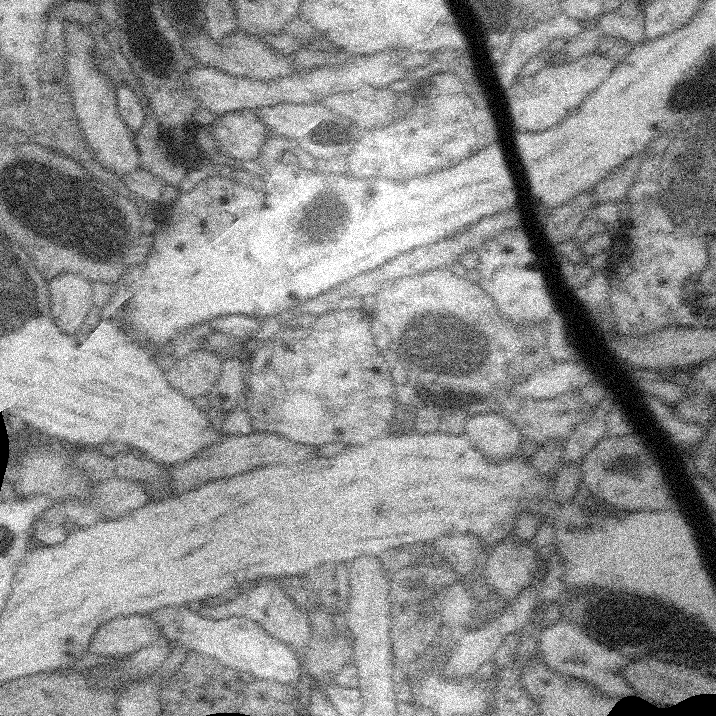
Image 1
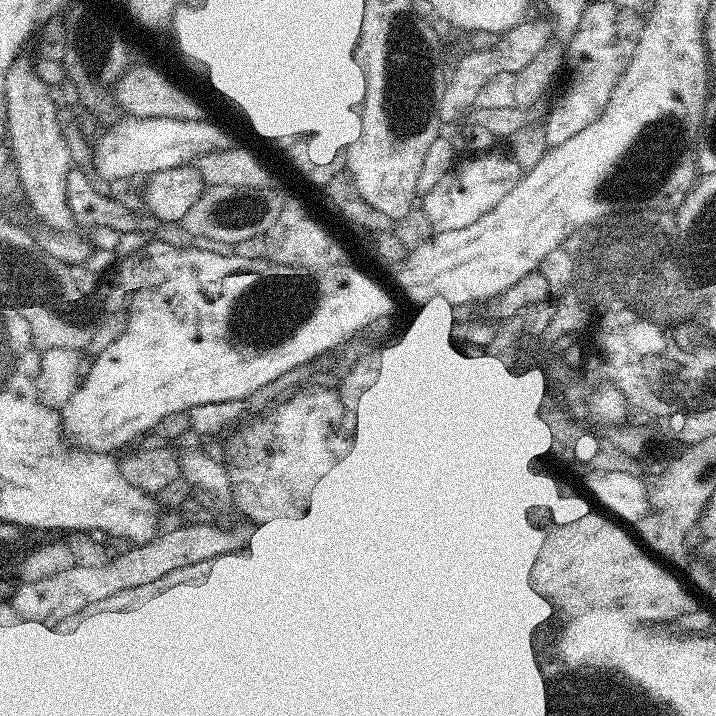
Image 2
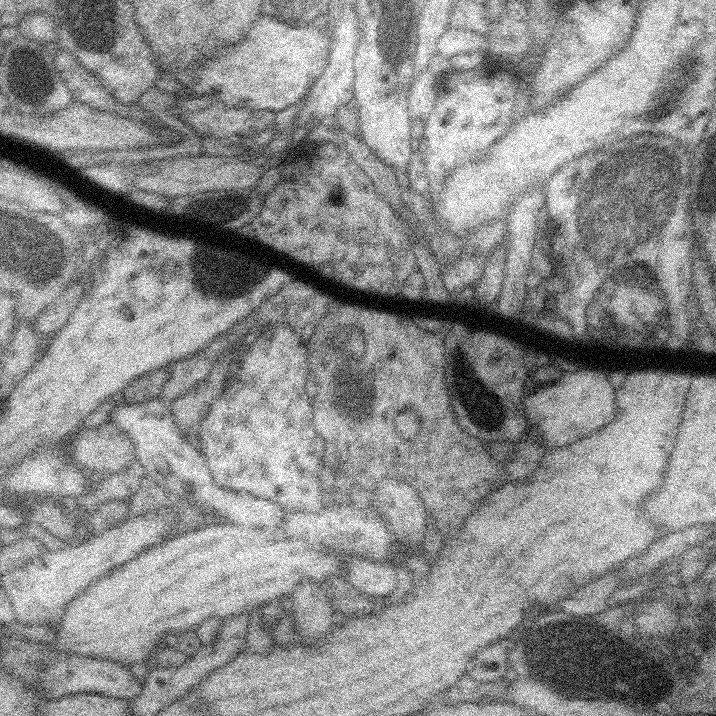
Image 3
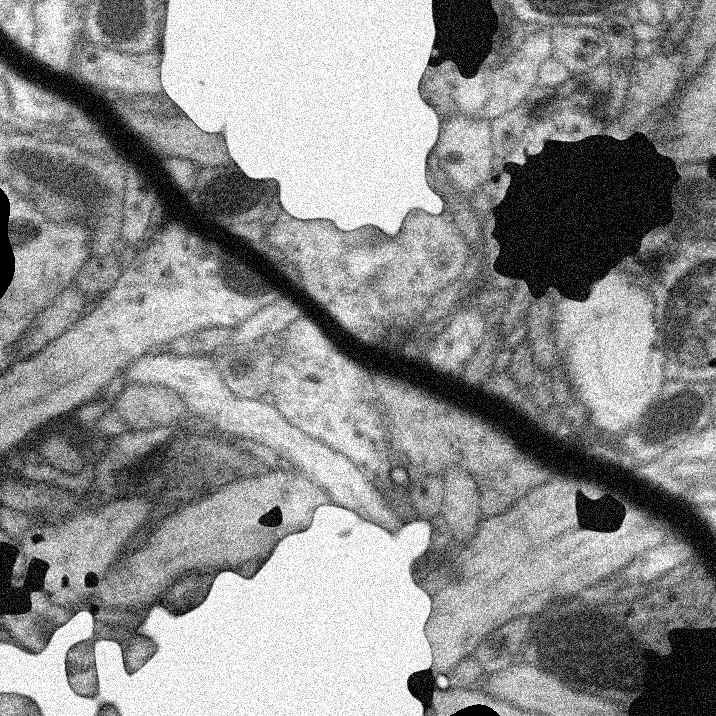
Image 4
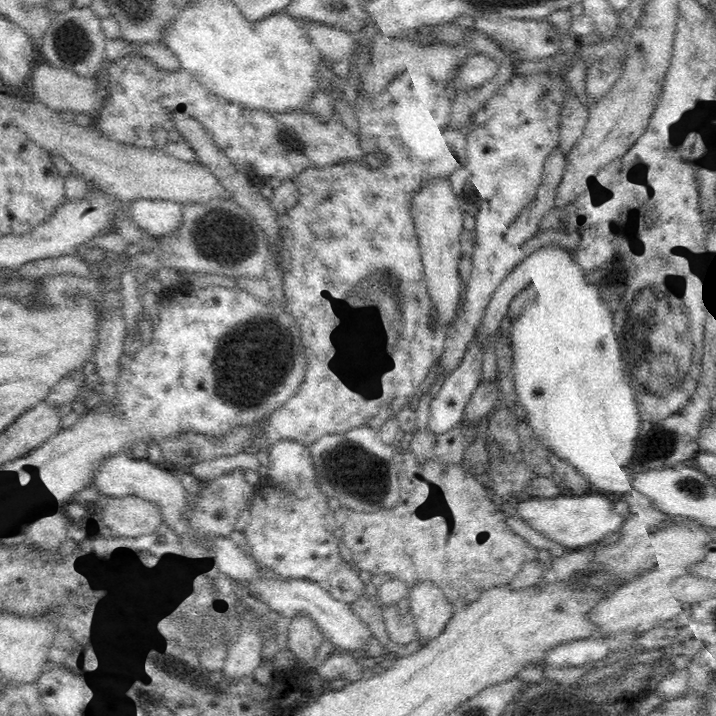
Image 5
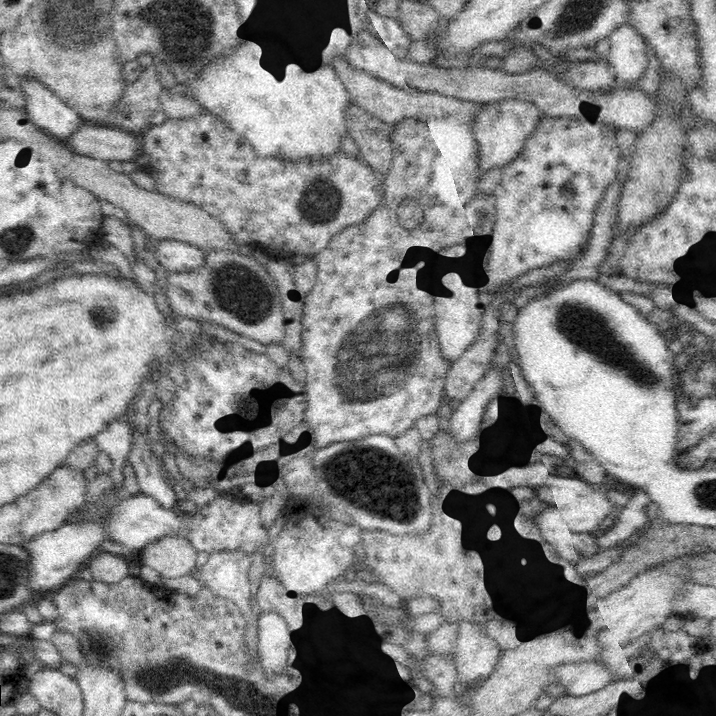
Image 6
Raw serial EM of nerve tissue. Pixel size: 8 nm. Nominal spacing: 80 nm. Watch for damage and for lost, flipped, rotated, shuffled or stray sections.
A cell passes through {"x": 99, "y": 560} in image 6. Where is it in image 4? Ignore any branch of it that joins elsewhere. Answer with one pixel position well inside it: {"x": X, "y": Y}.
{"x": 58, "y": 450}

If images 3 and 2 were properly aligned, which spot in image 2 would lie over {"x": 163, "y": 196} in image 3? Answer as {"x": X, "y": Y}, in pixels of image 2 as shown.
{"x": 187, "y": 178}

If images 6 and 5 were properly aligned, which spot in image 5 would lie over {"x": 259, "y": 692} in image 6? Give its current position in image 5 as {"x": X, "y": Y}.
{"x": 226, "y": 677}

